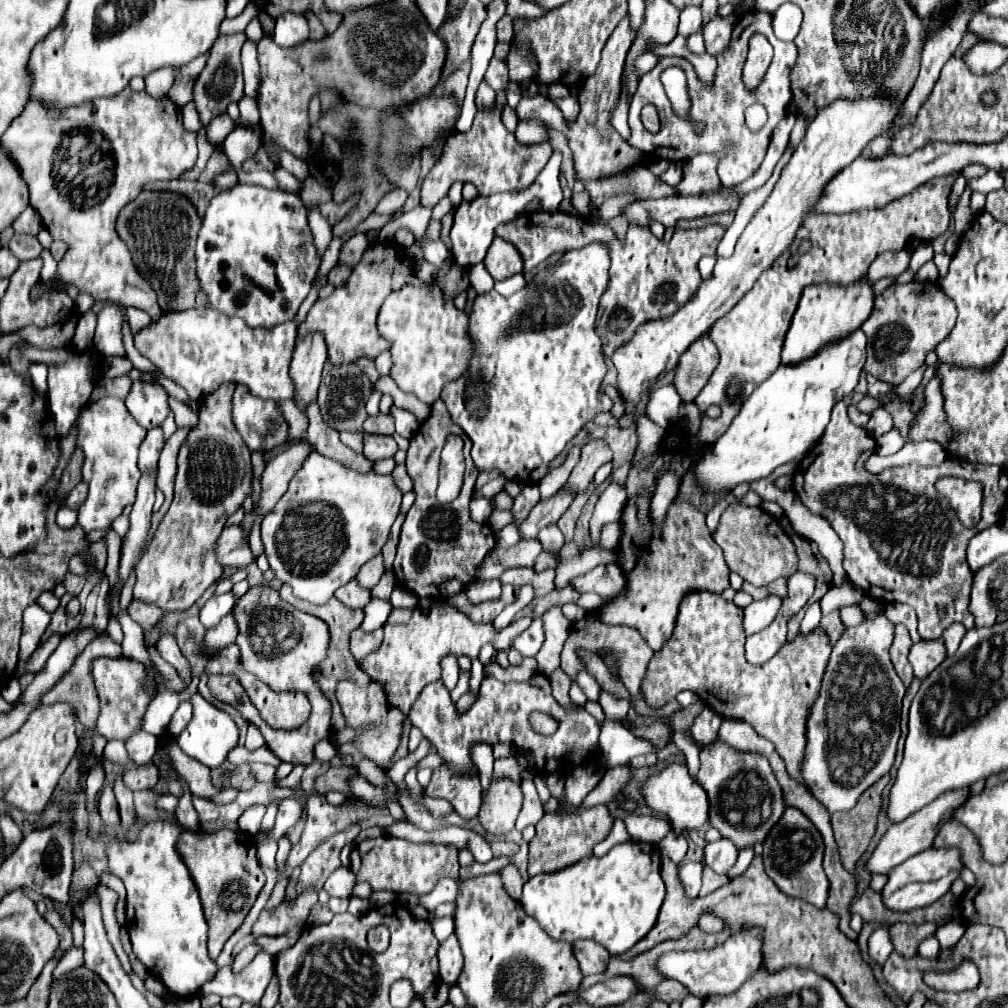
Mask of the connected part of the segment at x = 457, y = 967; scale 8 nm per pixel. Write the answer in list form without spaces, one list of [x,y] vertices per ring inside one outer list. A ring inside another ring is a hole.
[[[454,934],[440,942],[438,946],[438,964],[440,964],[440,978],[448,984],[454,984],[460,970],[462,970],[462,952]]]

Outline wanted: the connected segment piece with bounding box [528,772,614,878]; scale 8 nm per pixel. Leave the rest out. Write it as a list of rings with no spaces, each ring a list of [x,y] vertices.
[[[556,772],[549,774],[546,780],[552,796],[560,802],[560,808],[556,812],[546,814],[538,824],[536,824],[536,836],[530,842],[530,862],[528,862],[528,876],[536,876],[542,872],[554,872],[562,870],[568,864],[574,864],[582,860],[584,856],[592,856],[594,844],[602,842],[606,834],[610,832],[612,826],[612,816],[608,814],[606,806],[592,806],[592,808],[580,808],[568,804],[564,798],[565,777]]]

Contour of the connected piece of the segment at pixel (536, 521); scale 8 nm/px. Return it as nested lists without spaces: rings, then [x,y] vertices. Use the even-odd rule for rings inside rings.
[[[560,488],[554,496],[550,496],[548,500],[540,500],[528,514],[528,518],[522,522],[520,532],[524,536],[524,540],[528,538],[536,538],[538,532],[548,526],[548,524],[556,524],[560,520],[560,516],[568,510],[568,506],[572,504],[574,494],[566,488]]]

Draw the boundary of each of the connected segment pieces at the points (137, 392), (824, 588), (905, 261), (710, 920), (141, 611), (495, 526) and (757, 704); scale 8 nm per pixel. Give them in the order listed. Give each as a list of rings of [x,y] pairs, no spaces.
[[[134,382],[126,406],[134,420],[146,430],[160,426],[170,412],[166,390],[154,382]]]
[[[798,534],[790,536],[792,544],[796,546],[796,554],[798,554],[798,568],[802,572],[808,572],[808,574],[814,574],[818,578],[818,586],[816,586],[816,592],[814,592],[814,598],[810,602],[820,602],[822,596],[830,590],[832,586],[832,572],[828,568],[828,562],[822,558],[822,554],[818,552],[818,546],[808,540],[808,538],[802,538]]]
[[[908,248],[900,250],[900,252],[882,252],[872,262],[872,266],[868,270],[868,280],[874,282],[874,280],[880,280],[884,276],[898,276],[898,274],[902,274],[904,270],[908,270],[910,258],[912,258],[912,252]]]
[[[704,912],[704,914],[700,914],[700,918],[698,918],[698,926],[700,926],[700,930],[704,930],[704,932],[718,932],[718,930],[722,930],[722,920],[720,920],[716,914]]]
[[[132,600],[128,606],[128,614],[130,618],[134,618],[134,622],[138,622],[144,630],[152,630],[160,620],[162,620],[162,610],[154,604],[146,604],[140,600]]]
[[[494,510],[490,514],[490,518],[488,518],[488,524],[490,524],[490,528],[494,532],[500,530],[500,528],[504,528],[504,526],[508,526],[508,524],[512,524],[512,522],[514,522],[514,516],[512,516],[510,510]]]
[[[694,590],[686,594],[680,602],[672,636],[662,646],[662,650],[654,652],[652,660],[648,662],[646,674],[640,684],[640,694],[650,708],[658,710],[666,702],[674,700],[676,694],[682,690],[696,692],[698,698],[706,706],[710,706],[716,714],[724,718],[746,720],[754,726],[754,730],[758,730],[758,734],[762,734],[764,738],[770,738],[770,742],[774,742],[778,754],[782,756],[790,778],[806,786],[800,770],[804,760],[804,748],[806,748],[806,722],[810,716],[810,708],[818,698],[822,676],[828,666],[828,656],[832,650],[828,644],[828,638],[820,632],[820,628],[816,628],[808,638],[802,638],[798,634],[794,642],[786,642],[786,646],[764,666],[748,664],[744,656],[744,642],[746,642],[746,634],[742,634],[742,610],[732,600],[724,600],[714,592]]]

